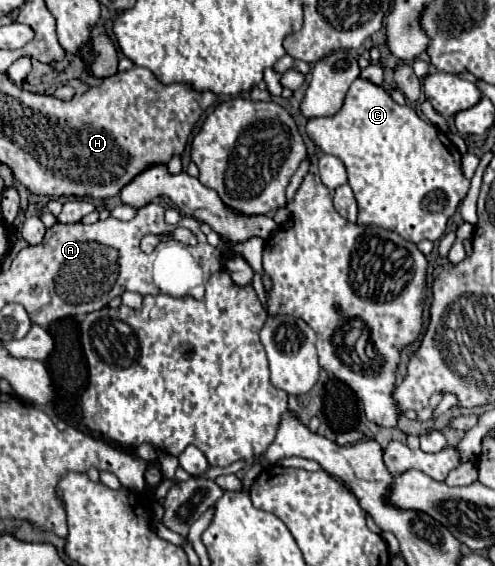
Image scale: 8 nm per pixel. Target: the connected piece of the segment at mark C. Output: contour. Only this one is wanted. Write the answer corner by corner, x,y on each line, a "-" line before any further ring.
361,77
353,81
335,115
309,119
307,133
323,153
335,155
345,163
349,187
359,203
359,225
377,225
381,229
395,231
411,243
419,243
423,239
439,241
445,235
449,217
457,211
469,191
469,181
461,173
461,153
447,135
427,119
419,117
411,107
397,105
383,87

